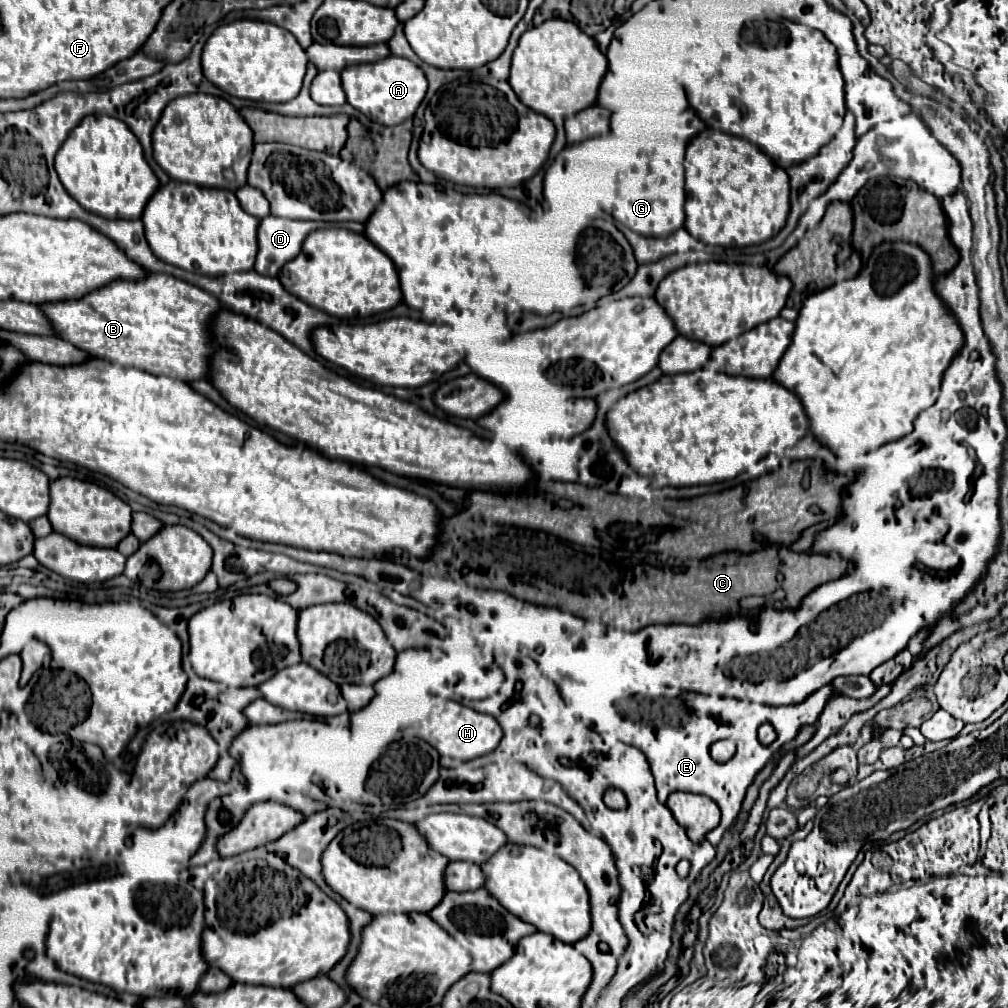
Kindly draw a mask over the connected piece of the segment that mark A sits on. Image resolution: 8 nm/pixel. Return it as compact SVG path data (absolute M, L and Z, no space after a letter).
M397 55L343 69L341 85L347 95L347 103L381 125L399 125L405 119L411 119L427 93L427 79L423 71L409 59Z

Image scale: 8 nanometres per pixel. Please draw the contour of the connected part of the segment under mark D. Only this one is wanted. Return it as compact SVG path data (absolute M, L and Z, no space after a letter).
M273 215L261 219L255 271L267 277L277 277L279 269L301 253L305 237L321 227L325 227L321 221L293 221Z

